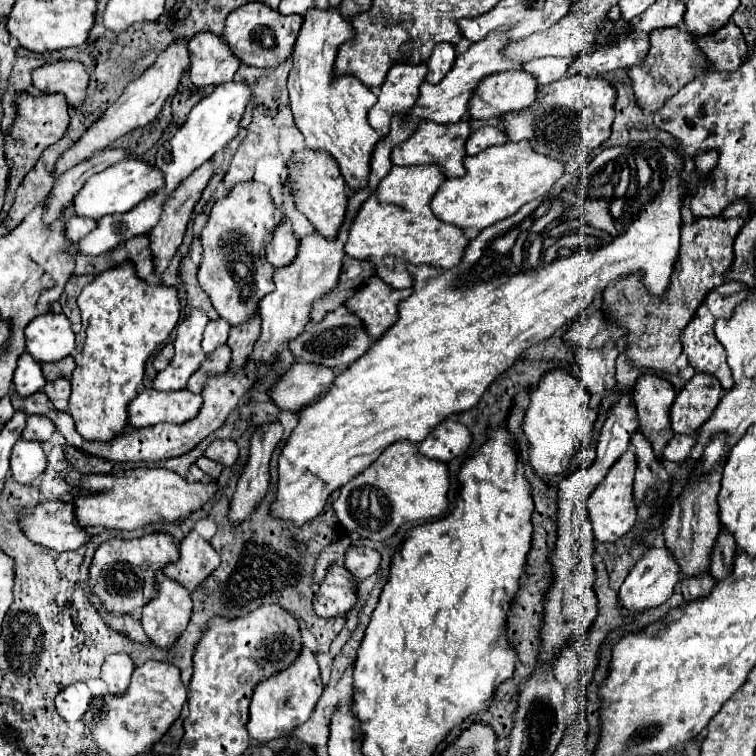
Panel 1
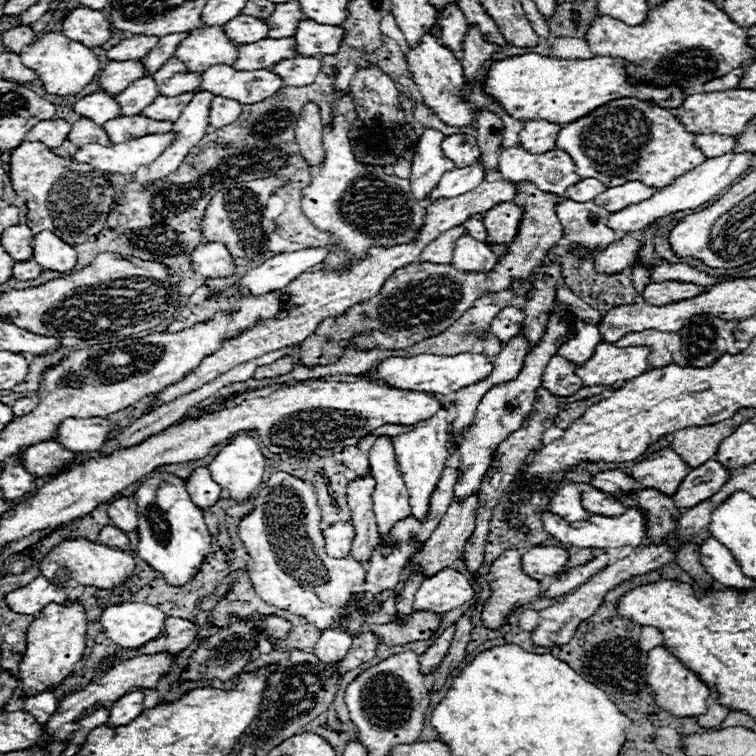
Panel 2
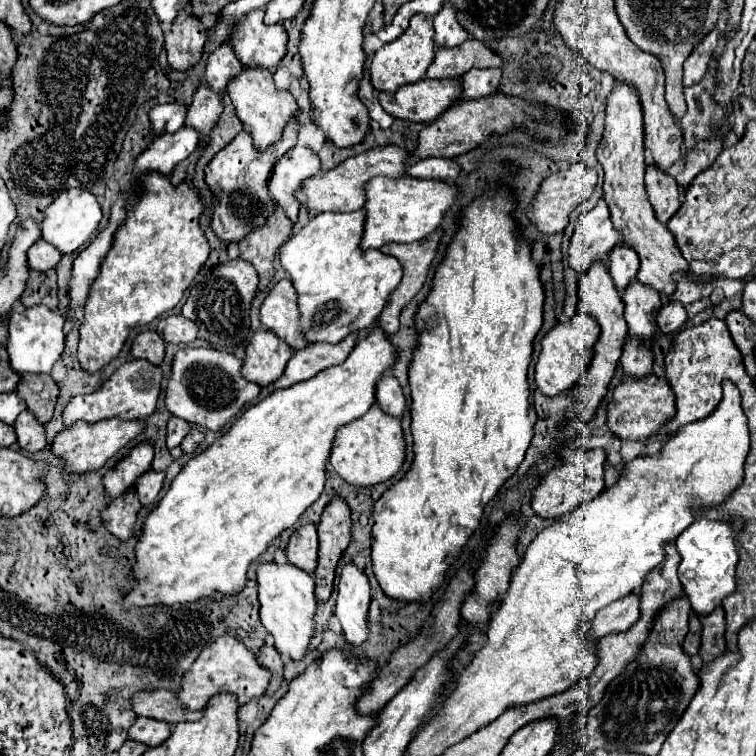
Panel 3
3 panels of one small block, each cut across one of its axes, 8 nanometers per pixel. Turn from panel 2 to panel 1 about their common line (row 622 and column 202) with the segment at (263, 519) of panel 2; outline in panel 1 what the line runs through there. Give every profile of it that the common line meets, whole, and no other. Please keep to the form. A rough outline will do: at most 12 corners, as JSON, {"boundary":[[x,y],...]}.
{"boundary":[[202,310],[176,326],[174,358],[152,380],[154,390],[182,390],[206,354]]}

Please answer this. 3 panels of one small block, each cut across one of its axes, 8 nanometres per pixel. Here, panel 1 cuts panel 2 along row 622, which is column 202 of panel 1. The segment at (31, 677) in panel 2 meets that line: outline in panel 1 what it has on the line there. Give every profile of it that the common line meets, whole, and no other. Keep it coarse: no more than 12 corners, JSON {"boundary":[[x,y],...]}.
{"boundary":[[212,32],[188,42],[194,86],[230,82],[240,66]]}

